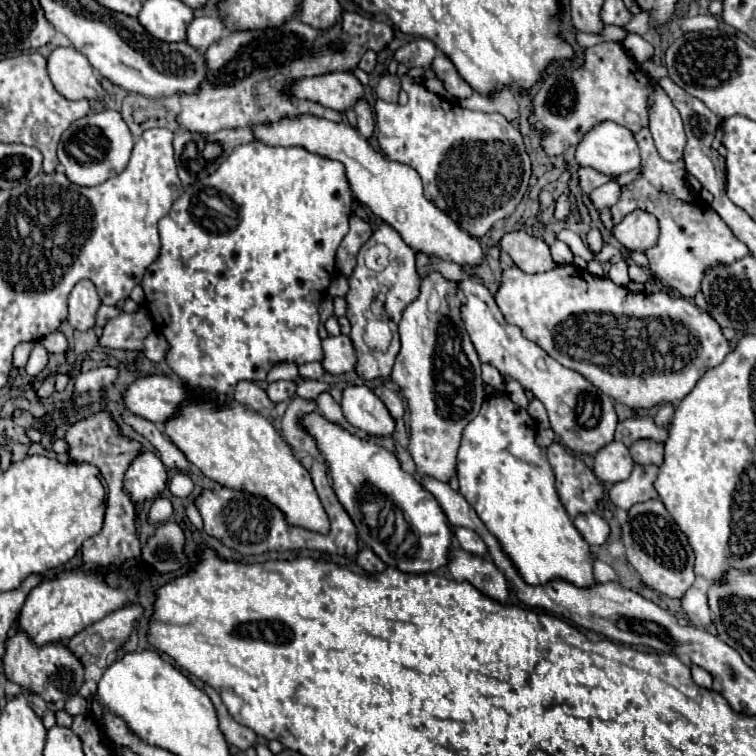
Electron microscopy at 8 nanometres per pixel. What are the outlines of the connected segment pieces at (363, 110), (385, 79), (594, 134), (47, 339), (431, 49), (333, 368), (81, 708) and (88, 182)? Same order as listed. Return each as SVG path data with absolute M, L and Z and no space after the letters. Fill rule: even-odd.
M366 100L358 102L354 106L356 114L358 114L358 132L364 136L364 138L372 138L374 136L374 130L376 130L376 122L374 122L374 114L368 106Z
M382 76L378 86L376 86L376 94L380 100L384 102L398 102L398 92L400 92L400 78L398 76Z
M600 122L576 146L576 162L606 176L624 174L640 168L640 150L628 128Z
M60 330L44 336L40 342L50 354L66 354L66 350L68 350L68 340Z
M414 38L406 46L396 50L396 54L394 54L394 58L400 64L406 64L410 68L412 66L430 68L434 56L436 56L436 44L432 40L428 40L428 38Z
M342 334L328 336L326 340L322 340L322 352L324 352L322 368L332 376L346 374L356 366L356 356L348 336L342 336Z
M76 694L76 696L72 696L72 698L66 702L66 712L68 712L70 716L86 714L86 712L88 712L88 704L86 704L86 700L84 700L80 694Z
M104 108L96 114L88 114L76 120L68 130L62 132L58 144L58 160L64 166L64 172L70 182L76 182L78 186L98 186L108 178L124 172L132 148L134 148L134 140L120 112Z

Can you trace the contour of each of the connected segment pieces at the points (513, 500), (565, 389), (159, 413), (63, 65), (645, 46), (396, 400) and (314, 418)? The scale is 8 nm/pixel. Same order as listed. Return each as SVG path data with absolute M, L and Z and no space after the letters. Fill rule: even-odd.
M508 394L488 396L480 414L464 428L462 444L458 450L458 480L460 494L472 504L486 528L498 538L504 554L512 560L522 580L530 586L544 586L552 580L564 580L578 588L590 588L594 580L594 556L588 542L576 530L574 522L566 514L558 492L552 466L546 460L546 452L536 444L536 422L526 410L516 406Z
M464 280L460 282L460 288L466 294L464 324L480 356L480 362L494 366L504 376L504 380L516 380L524 386L524 390L530 390L534 398L544 404L552 430L570 450L580 454L596 454L596 450L610 444L618 424L614 400L582 374L576 374L576 370L568 370L544 354L544 350L528 340L518 326L508 324L484 284Z
M142 376L134 380L122 394L124 406L132 414L142 416L154 424L158 422L158 426L172 418L180 402L186 398L186 386L166 376Z
M56 48L50 56L48 56L48 72L50 72L50 80L54 84L54 88L58 90L58 94L62 94L68 100L106 100L106 92L102 88L102 84L98 82L98 78L94 78L94 68L90 66L88 58L84 54L80 54L76 48Z
M630 34L628 38L624 38L622 46L624 46L626 54L628 54L632 60L636 60L638 64L642 64L644 60L652 58L652 52L654 52L652 46L650 46L642 36L638 36L638 34Z
M376 386L376 388L374 388L374 394L386 404L388 412L390 412L396 420L404 416L404 402L402 402L402 398L400 398L396 392L388 390L386 386Z
M322 414L304 416L302 426L316 438L330 466L332 488L358 528L360 540L370 546L382 562L406 574L428 574L448 566L454 534L438 500L400 468L396 456L382 446L352 436L342 426L328 422Z

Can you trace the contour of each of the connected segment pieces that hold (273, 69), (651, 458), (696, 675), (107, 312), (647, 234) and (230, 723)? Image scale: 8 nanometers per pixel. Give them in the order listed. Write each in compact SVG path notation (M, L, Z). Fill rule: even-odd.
M344 12L342 22L330 30L318 30L302 24L298 18L286 20L278 28L266 30L232 30L216 40L208 52L208 78L198 94L180 94L182 112L178 124L190 132L218 132L222 128L246 128L264 118L282 118L298 114L316 114L332 122L340 122L342 114L310 100L298 100L290 94L290 86L300 78L324 76L330 72L354 72L366 50L382 52L394 38L392 26Z
M642 438L642 440L636 440L630 446L630 454L632 454L632 460L636 464L656 464L656 466L660 466L662 456L664 456L664 446L660 442Z
M692 666L692 678L694 678L694 682L698 686L704 686L704 688L712 686L712 676L704 668L700 668L700 666Z
M100 306L100 310L98 310L98 314L96 314L96 326L104 326L110 318L116 318L118 314L120 314L122 310L120 308L116 308L116 306Z
M642 210L628 214L620 224L614 226L614 236L626 250L646 252L656 246L658 234L660 232L656 226L656 218L644 214Z
M204 686L204 690L206 690L208 698L212 698L212 702L214 702L214 706L216 706L216 712L218 712L218 718L220 718L220 730L224 732L228 744L230 744L232 748L238 748L240 752L246 752L248 748L256 746L256 744L258 744L258 736L256 736L252 730L248 730L246 726L238 724L238 722L230 716L228 708L222 704L220 696L216 694L216 690L210 688L210 686Z

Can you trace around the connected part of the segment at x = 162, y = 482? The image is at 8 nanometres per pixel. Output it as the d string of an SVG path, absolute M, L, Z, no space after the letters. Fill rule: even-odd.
M142 452L128 466L124 476L124 488L130 494L132 502L144 502L158 496L168 482L166 468L158 454Z

